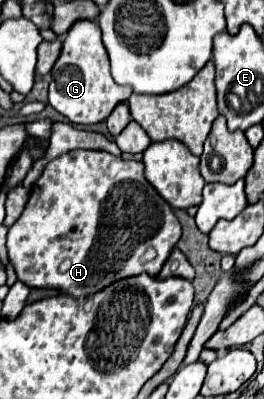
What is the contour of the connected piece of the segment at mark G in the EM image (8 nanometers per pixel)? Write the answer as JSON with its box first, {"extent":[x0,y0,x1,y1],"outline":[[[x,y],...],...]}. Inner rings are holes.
{"extent":[49,19,131,125],"outline":[[[79,19],[73,23],[73,27],[65,33],[61,55],[51,73],[53,79],[49,85],[49,103],[73,123],[93,125],[105,121],[113,107],[127,101],[131,95],[131,89],[117,85],[109,73],[109,55],[105,53],[97,21]]]}

